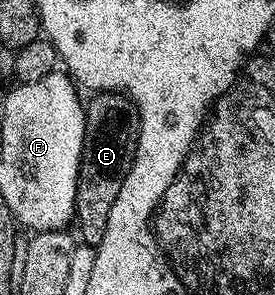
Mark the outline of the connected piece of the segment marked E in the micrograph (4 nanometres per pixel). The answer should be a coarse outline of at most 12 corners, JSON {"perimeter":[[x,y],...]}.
{"perimeter":[[104,91],[86,108],[74,219],[97,245],[138,144],[138,113]]}

